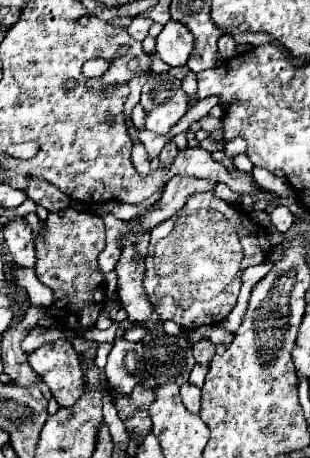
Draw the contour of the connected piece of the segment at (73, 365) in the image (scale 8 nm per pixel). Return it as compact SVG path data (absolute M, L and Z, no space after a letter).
M66 338L42 344L28 354L28 362L46 382L62 408L70 408L84 394L80 360Z

